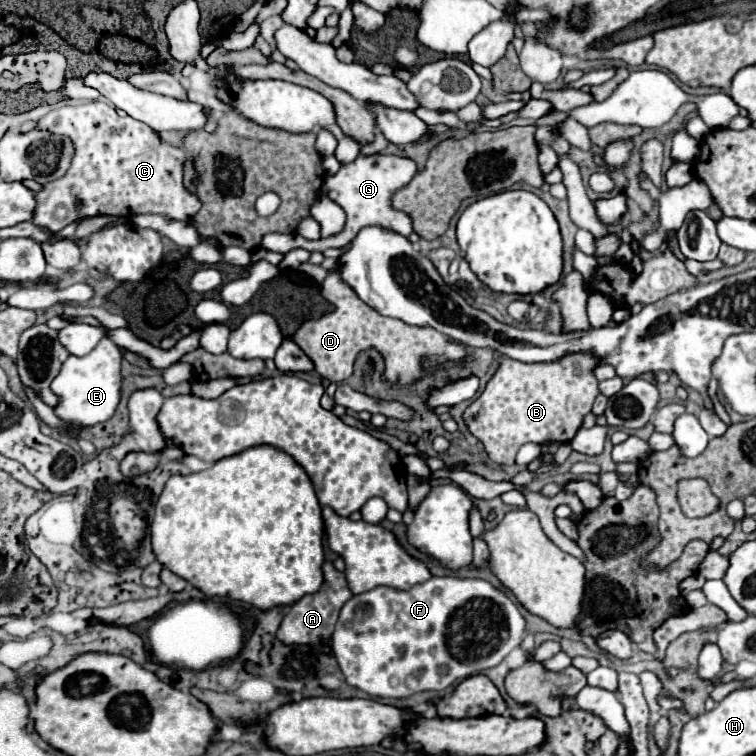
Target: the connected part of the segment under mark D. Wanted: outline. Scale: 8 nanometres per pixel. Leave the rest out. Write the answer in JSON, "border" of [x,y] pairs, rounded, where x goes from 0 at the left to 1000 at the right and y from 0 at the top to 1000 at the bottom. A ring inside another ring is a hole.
{"border":[[[435,362],[423,376],[426,392],[442,405],[438,415],[430,415],[418,423],[406,423],[386,443],[386,450],[417,479],[417,489],[435,505],[454,505],[467,492],[467,479],[472,466],[491,458],[501,460],[512,476],[509,500],[517,505],[541,508],[557,500],[562,492],[573,489],[575,481],[589,476],[610,479],[615,463],[607,455],[594,452],[594,447],[570,431],[544,431],[533,423],[504,418],[496,407],[485,405],[464,378],[454,376],[446,362]]]}

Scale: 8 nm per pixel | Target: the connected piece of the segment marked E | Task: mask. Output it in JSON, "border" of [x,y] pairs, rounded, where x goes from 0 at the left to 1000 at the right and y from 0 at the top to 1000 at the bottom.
{"border":[[[134,447],[134,452],[115,471],[91,471],[81,484],[78,497],[70,503],[70,519],[81,526],[73,548],[110,563],[126,563],[144,556],[160,529],[160,474],[157,458],[152,458],[144,447]]]}

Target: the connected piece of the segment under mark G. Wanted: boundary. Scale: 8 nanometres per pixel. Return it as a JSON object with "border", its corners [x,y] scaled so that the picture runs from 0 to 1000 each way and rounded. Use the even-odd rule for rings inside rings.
{"border":[[[496,204],[496,206],[472,206],[462,217],[451,217],[451,225],[443,233],[435,233],[430,243],[435,246],[435,262],[451,267],[451,275],[459,280],[459,296],[456,304],[440,315],[425,315],[422,331],[433,328],[448,328],[459,320],[464,320],[478,302],[483,299],[504,299],[509,304],[525,307],[530,312],[541,312],[546,307],[544,288],[536,280],[520,278],[517,259],[522,251],[538,246],[544,235],[552,230],[549,214],[533,206],[512,206],[512,204]],[[451,257],[451,265],[448,265]]]}

